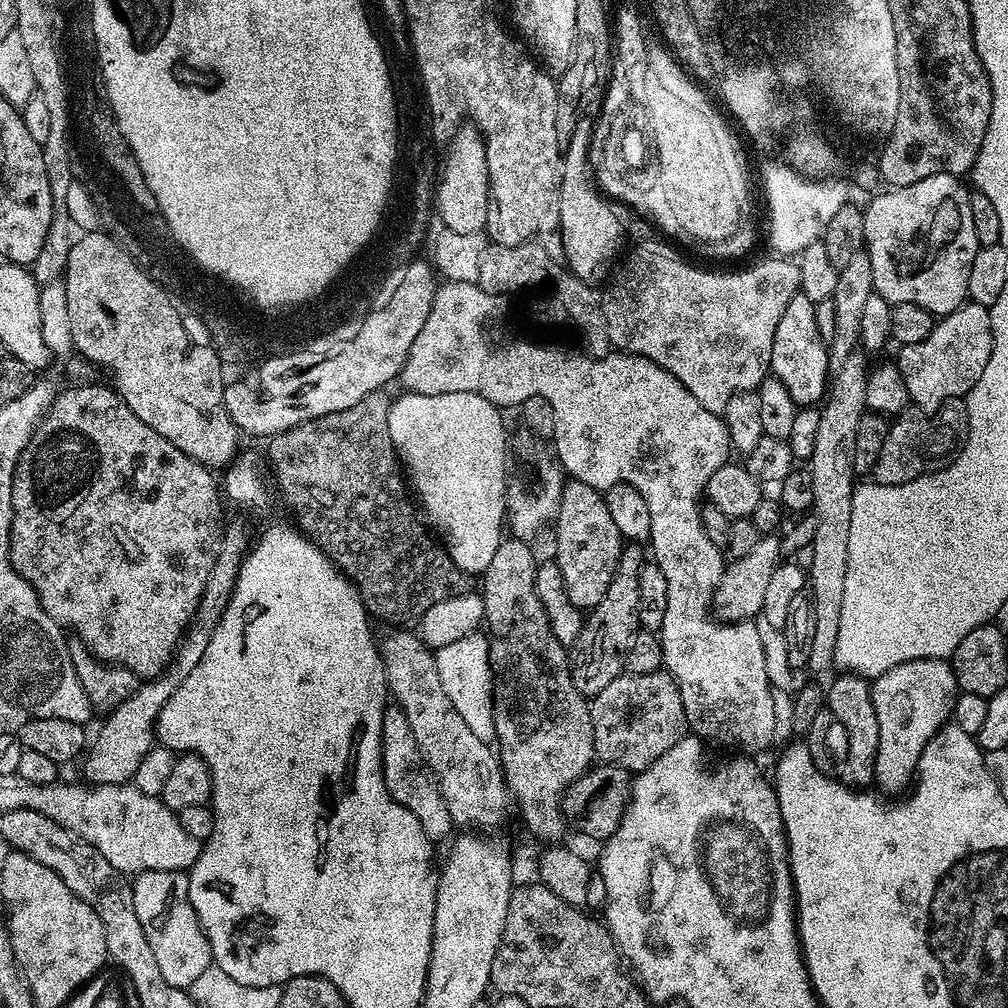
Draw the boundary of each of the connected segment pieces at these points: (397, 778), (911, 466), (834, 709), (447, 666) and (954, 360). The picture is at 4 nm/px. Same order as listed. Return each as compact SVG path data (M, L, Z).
M385 707L382 718L380 757L382 758L386 790L392 795L392 798L402 806L406 806L406 810L410 810L410 814L414 814L414 818L418 818L422 830L426 830L429 840L439 842L439 840L446 839L445 841L447 841L454 832L450 810L446 810L446 802L440 793L440 786L436 783L436 777L428 771L428 765L424 763L422 754L414 742L410 722L406 722L406 714L401 708Z
M937 411L936 424L924 414L916 416L901 415L891 421L886 442L882 442L882 450L878 454L878 462L874 469L874 480L878 484L905 484L914 478L924 476L928 472L939 472L946 463L944 455L955 458L964 446L966 420L956 412Z
M840 674L840 677L826 688L826 708L832 713L837 725L844 727L848 745L844 748L844 761L840 764L838 779L850 788L864 790L876 778L876 755L878 754L878 714L874 714L872 689L862 676Z
M483 633L467 635L447 646L435 649L433 656L441 679L442 690L453 703L466 726L473 731L483 744L492 744L496 739L493 712L491 710L491 681L492 669L489 666L489 639Z
M961 304L949 316L939 317L922 342L903 345L899 351L900 357L895 357L894 363L900 369L902 382L906 382L909 401L917 404L921 413L935 413L947 400L967 397L978 378L982 378L986 362L990 362L992 327L989 305Z

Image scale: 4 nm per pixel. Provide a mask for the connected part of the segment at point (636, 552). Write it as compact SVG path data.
M632 542L620 554L620 561L616 567L614 578L610 578L610 586L606 594L602 594L602 602L594 606L587 613L584 624L576 643L570 648L570 671L572 682L586 698L600 695L600 691L614 678L624 672L624 655L640 628L638 618L638 574L646 562L646 552L639 543Z

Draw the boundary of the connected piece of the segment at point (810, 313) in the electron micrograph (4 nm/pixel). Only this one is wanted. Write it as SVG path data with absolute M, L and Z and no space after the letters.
M801 294L790 298L790 306L782 313L782 318L778 318L778 326L774 326L774 344L770 350L772 366L771 375L786 386L786 394L790 394L793 405L796 406L816 406L825 399L830 387L830 369L828 367L828 344L819 336L818 323L815 321L815 303Z

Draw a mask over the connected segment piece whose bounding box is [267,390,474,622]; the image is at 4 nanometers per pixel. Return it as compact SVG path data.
M384 390L371 392L362 398L362 402L354 402L354 406L346 410L322 414L271 437L267 441L268 460L276 471L280 496L292 511L295 527L314 547L321 548L328 559L356 585L369 613L376 615L377 612L380 616L397 616L400 620L416 622L422 614L426 614L426 610L430 610L430 606L434 606L434 602L473 591L474 584L469 573L454 566L448 553L429 535L414 511L390 438L388 411L392 400L386 393Z

